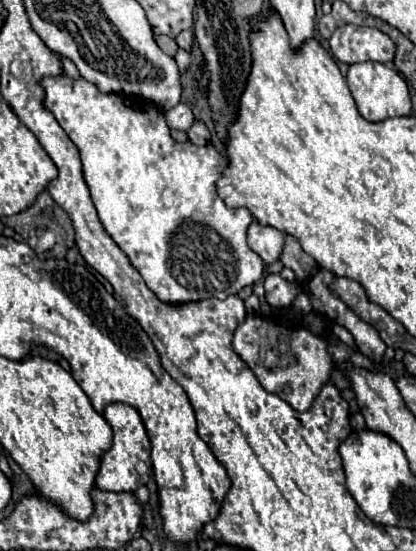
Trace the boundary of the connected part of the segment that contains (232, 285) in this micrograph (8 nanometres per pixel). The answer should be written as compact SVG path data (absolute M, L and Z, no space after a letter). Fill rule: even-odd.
M49 76L43 78L43 88L45 88L45 108L51 110L57 118L57 122L61 124L61 128L67 132L67 136L75 142L75 146L81 152L81 160L83 160L83 174L85 174L85 182L91 190L91 198L93 204L97 208L99 220L103 224L103 228L109 232L109 236L119 244L119 248L129 256L133 268L143 276L145 284L163 300L163 302L197 302L203 298L227 298L231 294L237 294L241 288L245 286L253 286L257 280L263 278L263 270L265 264L263 260L249 248L247 244L247 228L253 220L251 212L247 208L229 208L225 206L225 202L221 200L221 196L215 190L215 182L219 180L223 168L225 168L225 158L219 154L219 150L215 146L193 146L191 142L185 144L177 144L171 134L169 134L169 126L165 122L163 112L155 110L149 104L137 106L137 102L129 96L123 94L103 94L99 92L91 82L87 82L85 78L79 80L71 80L69 76Z

